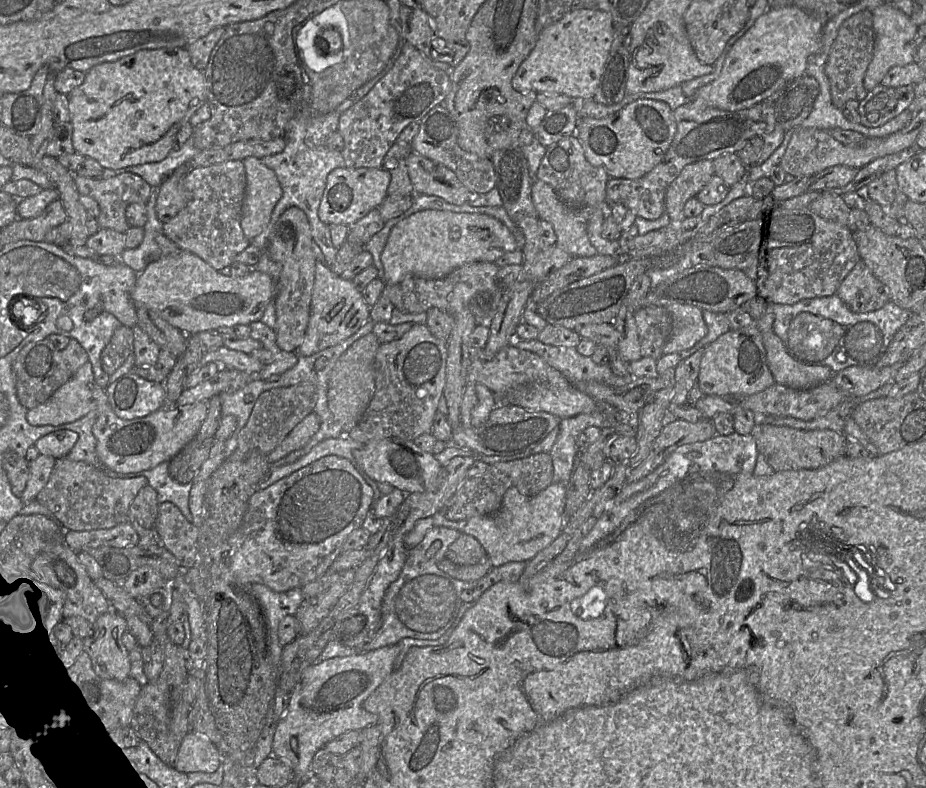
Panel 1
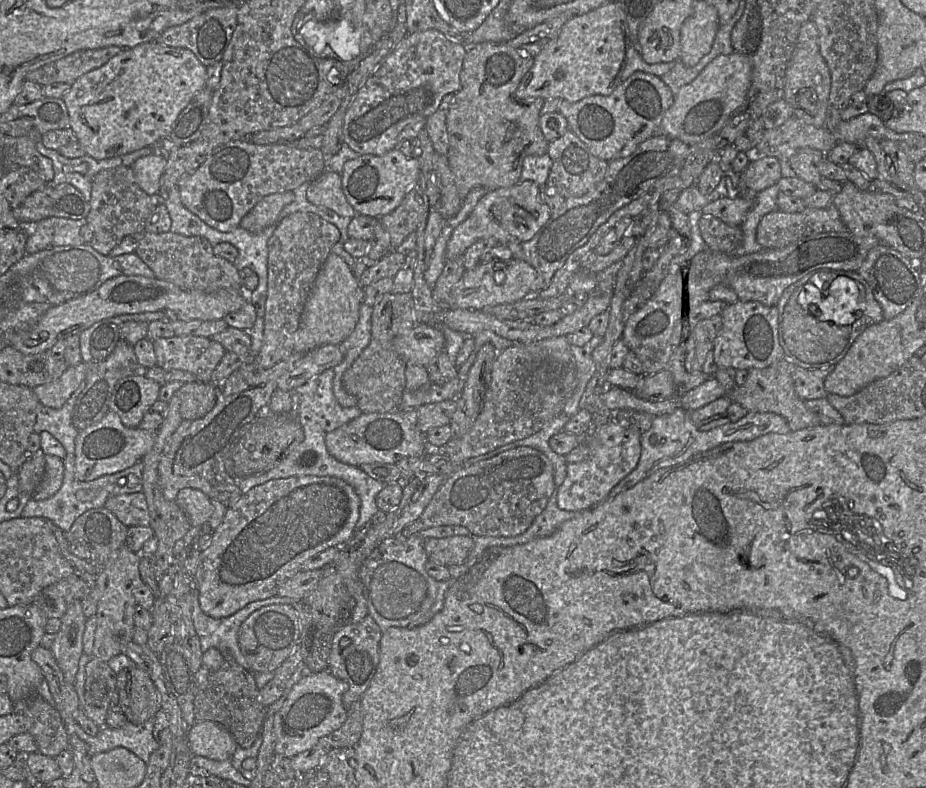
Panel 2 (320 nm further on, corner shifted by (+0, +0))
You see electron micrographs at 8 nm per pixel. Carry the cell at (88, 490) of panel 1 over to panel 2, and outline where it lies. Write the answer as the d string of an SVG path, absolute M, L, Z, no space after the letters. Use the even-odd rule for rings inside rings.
M143 492L110 497L104 508L111 511L126 527L150 526L150 515Z

